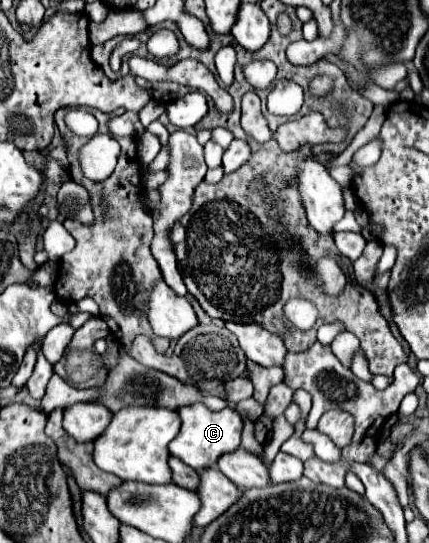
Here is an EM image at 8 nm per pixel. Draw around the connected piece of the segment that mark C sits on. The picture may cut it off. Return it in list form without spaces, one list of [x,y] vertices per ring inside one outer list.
[[[194,403],[188,407],[178,409],[182,419],[182,429],[178,437],[170,443],[170,453],[190,465],[196,471],[214,467],[218,457],[224,453],[232,453],[240,447],[240,433],[242,433],[242,419],[236,411],[230,407],[224,407],[222,411],[210,411],[204,403]]]

